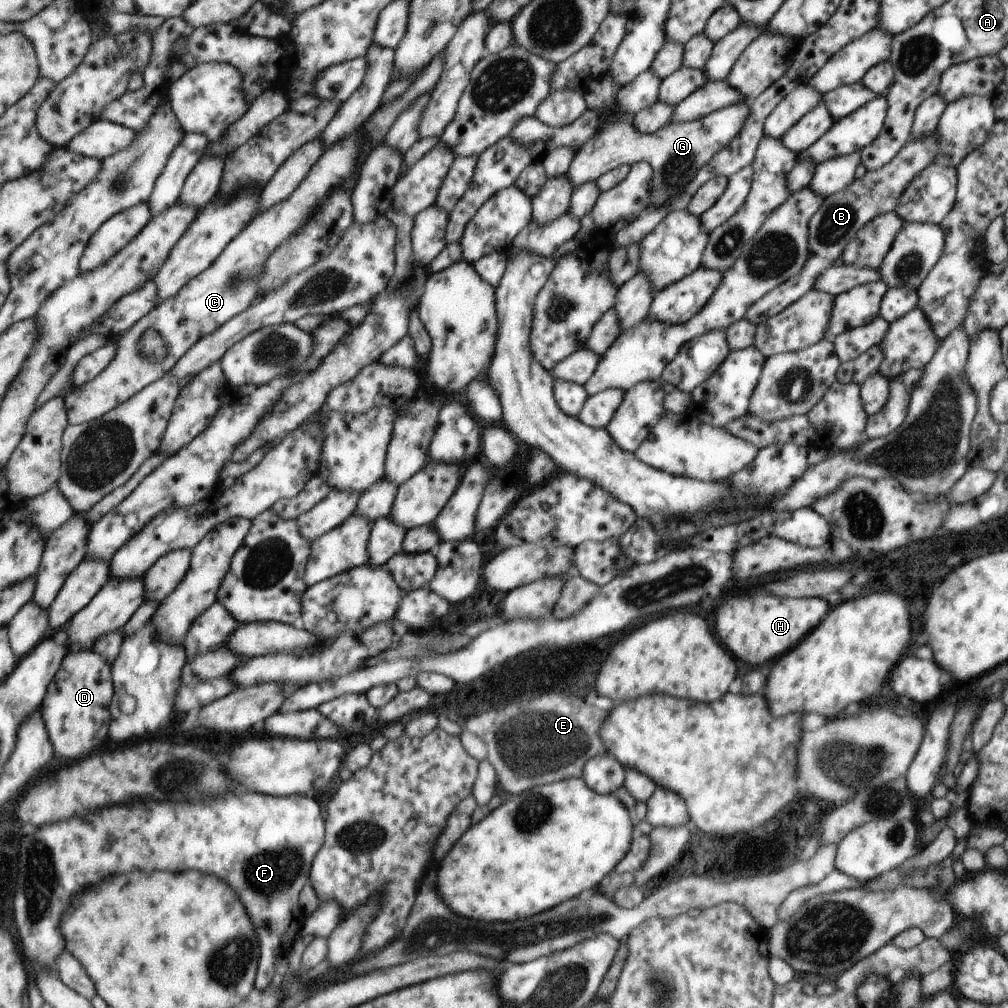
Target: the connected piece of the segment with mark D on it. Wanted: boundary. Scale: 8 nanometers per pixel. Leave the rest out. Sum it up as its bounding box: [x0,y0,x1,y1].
[43,650,114,760]

